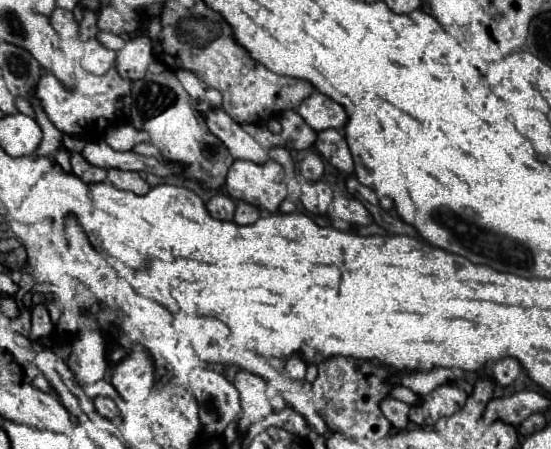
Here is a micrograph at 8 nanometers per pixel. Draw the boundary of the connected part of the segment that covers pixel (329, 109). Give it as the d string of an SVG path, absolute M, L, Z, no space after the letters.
M313 93L311 97L307 97L299 105L297 113L315 131L343 129L345 123L347 123L345 109L339 103L335 103L333 99L329 99L327 95L321 95L321 93Z

